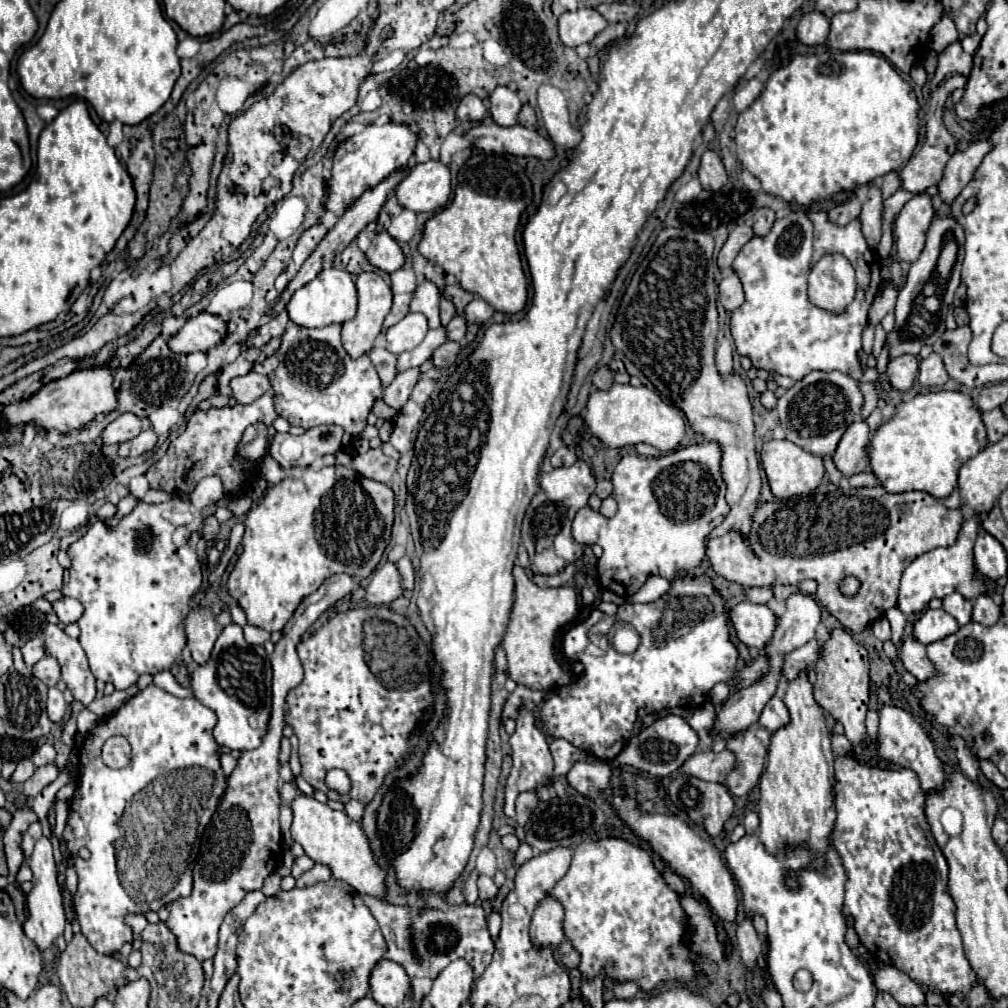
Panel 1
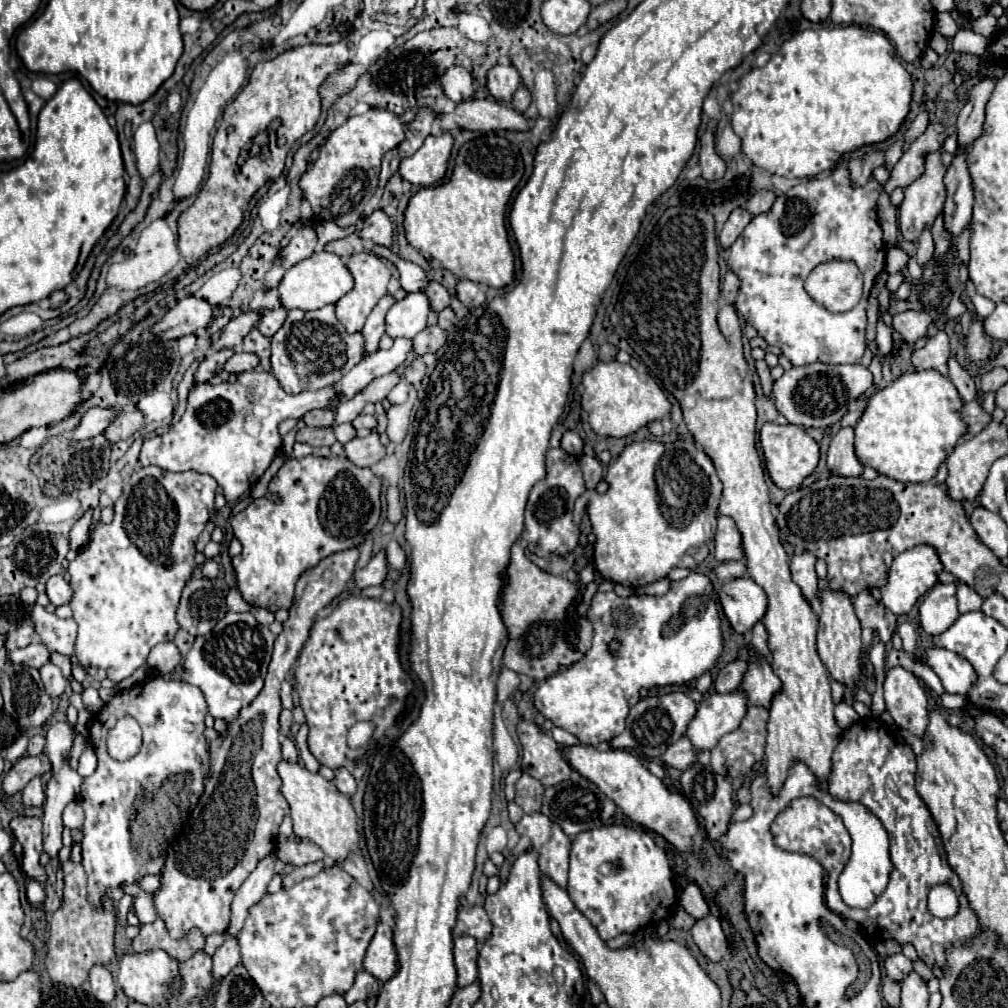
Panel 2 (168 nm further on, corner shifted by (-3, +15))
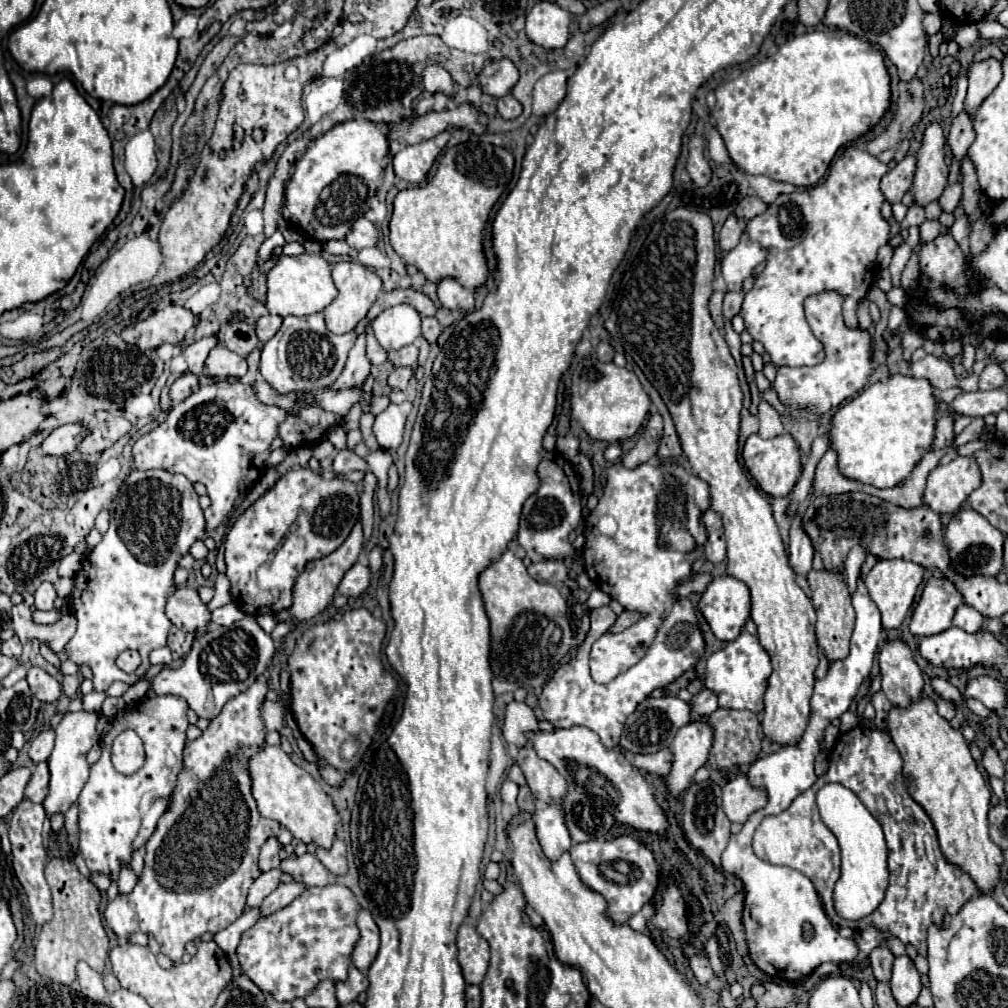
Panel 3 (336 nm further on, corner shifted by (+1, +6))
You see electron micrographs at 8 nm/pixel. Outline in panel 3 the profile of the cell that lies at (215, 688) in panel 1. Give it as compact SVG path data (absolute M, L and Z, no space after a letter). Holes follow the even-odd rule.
M245 615L231 627L215 627L203 637L195 639L185 663L179 669L163 669L151 679L151 691L155 695L177 695L189 703L189 707L205 719L213 719L221 707L249 685L267 669L275 655L271 635L267 635L253 615Z

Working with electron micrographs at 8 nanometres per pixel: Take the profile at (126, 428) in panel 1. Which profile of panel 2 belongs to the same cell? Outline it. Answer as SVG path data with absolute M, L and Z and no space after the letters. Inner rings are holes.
M91 408L79 422L79 426L73 430L75 440L85 440L85 438L95 438L105 428L115 420L117 410L115 408Z

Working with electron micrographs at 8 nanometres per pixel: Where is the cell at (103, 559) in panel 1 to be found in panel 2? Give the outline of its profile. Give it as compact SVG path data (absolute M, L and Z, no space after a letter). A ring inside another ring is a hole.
M147 466L131 474L131 482L123 486L123 496L115 502L113 522L103 524L99 520L91 532L89 544L77 552L77 558L67 568L71 576L71 588L75 592L69 606L79 626L75 652L81 664L105 668L107 678L119 684L137 668L145 666L147 654L153 646L171 642L175 638L179 630L175 620L177 604L187 580L197 568L195 542L207 520L215 514L215 490L217 484L213 484L213 478L197 472L175 474L157 466Z

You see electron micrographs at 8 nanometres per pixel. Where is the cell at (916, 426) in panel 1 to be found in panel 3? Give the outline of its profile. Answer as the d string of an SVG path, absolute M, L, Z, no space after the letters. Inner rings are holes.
M891 375L887 381L879 381L867 385L857 397L847 401L831 419L829 441L837 451L839 471L855 481L875 485L875 487L895 487L901 483L921 461L921 457L931 451L933 435L935 435L935 415L937 415L937 399L933 395L933 387L925 379L907 377L907 375Z

